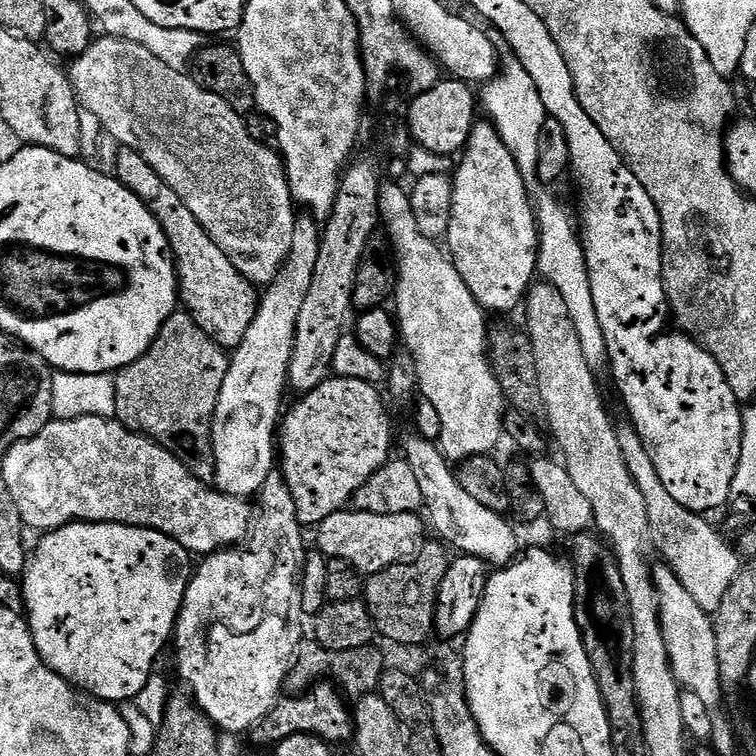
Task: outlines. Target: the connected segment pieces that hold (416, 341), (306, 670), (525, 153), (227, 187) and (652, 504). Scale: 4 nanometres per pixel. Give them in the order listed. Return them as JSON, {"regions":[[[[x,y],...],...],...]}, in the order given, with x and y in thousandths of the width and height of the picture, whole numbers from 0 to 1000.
{"regions":[[[[504,242],[503,294],[511,316],[521,335],[524,380],[521,382],[521,422],[526,430],[528,448],[540,458],[542,480],[550,495],[553,519],[562,530],[579,542],[583,574],[579,591],[595,611],[612,611],[623,603],[644,603],[667,577],[669,530],[659,511],[649,479],[646,478],[647,429],[640,426],[643,414],[622,389],[622,378],[611,373],[611,362],[598,349],[598,340],[578,319],[563,315],[553,304],[548,288],[545,261],[524,243]]],[[[403,844],[397,848],[386,885],[381,888],[381,894],[376,899],[374,914],[381,918],[396,918],[421,903],[434,901],[448,906],[462,922],[475,923],[496,917],[501,911],[503,898],[509,888],[508,868],[497,854],[438,862],[426,857],[418,845]]],[[[668,73],[661,81],[661,93],[655,103],[634,118],[632,132],[639,147],[640,143],[646,147],[644,157],[659,172],[664,188],[669,188],[669,198],[680,204],[680,214],[694,243],[708,245],[712,225],[712,183],[717,177],[722,149],[717,140],[717,130],[712,130],[712,114],[706,114],[706,103],[696,98],[696,87],[690,87],[690,82],[685,82],[683,74]]],[[[142,45],[134,46],[134,49],[134,53],[132,49],[123,52],[120,61],[107,74],[102,74],[94,81],[93,104],[107,144],[124,151],[134,163],[136,173],[155,185],[155,192],[177,198],[183,204],[188,204],[188,209],[193,209],[193,214],[225,246],[225,251],[230,251],[230,257],[235,257],[235,262],[241,262],[241,267],[246,267],[246,278],[251,278],[251,283],[257,283],[259,292],[270,300],[272,310],[278,310],[278,315],[291,327],[294,336],[299,336],[299,341],[304,341],[304,347],[310,347],[312,356],[329,373],[340,378],[358,376],[360,369],[370,361],[384,336],[384,320],[389,317],[389,299],[394,290],[394,275],[388,266],[372,208],[358,194],[354,197],[352,192],[343,190],[333,181],[337,180],[335,171],[328,168],[324,155],[315,152],[304,140],[304,135],[288,130],[288,124],[283,124],[278,119],[272,119],[263,104],[253,106],[246,98],[247,94],[220,87],[220,82],[214,82],[214,77],[204,77],[204,71],[198,71],[198,66],[193,66],[193,61],[188,61],[183,56],[172,56]]],[[[825,558],[816,565],[817,590],[823,590],[823,606],[828,606],[828,616],[844,643],[849,648],[849,659],[854,659],[854,685],[857,702],[865,716],[865,725],[874,730],[877,745],[888,751],[890,759],[907,775],[907,786],[929,802],[929,807],[946,812],[966,780],[967,771],[981,750],[981,737],[967,718],[963,720],[935,693],[930,681],[914,677],[907,669],[892,664],[886,648],[876,643],[876,632],[870,632],[870,622],[865,622],[865,611],[857,599],[857,591],[849,585],[835,560]]]]}

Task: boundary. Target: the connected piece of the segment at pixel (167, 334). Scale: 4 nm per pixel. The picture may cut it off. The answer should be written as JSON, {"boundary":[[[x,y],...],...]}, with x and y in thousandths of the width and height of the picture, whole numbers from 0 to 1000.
{"boundary":[[[229,413],[193,468],[152,493],[152,554],[225,595],[257,632],[280,640],[286,634],[280,560],[303,475],[303,467],[276,447],[250,413]]]}

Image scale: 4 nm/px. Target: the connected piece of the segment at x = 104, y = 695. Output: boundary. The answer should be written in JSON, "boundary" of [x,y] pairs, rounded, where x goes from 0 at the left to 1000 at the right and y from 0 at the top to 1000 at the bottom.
{"boundary":[[[97,690],[71,698],[52,710],[53,721],[45,725],[40,735],[40,745],[34,753],[34,810],[40,816],[42,843],[48,851],[50,865],[63,882],[70,884],[87,903],[97,910],[130,926],[144,929],[175,929],[198,897],[208,882],[206,872],[217,856],[224,856],[233,835],[233,819],[238,811],[238,803],[243,795],[243,787],[249,779],[249,770],[254,766],[257,741],[249,729],[230,712],[225,712],[213,704],[205,704],[197,698],[179,698],[165,693],[114,693]]]}

